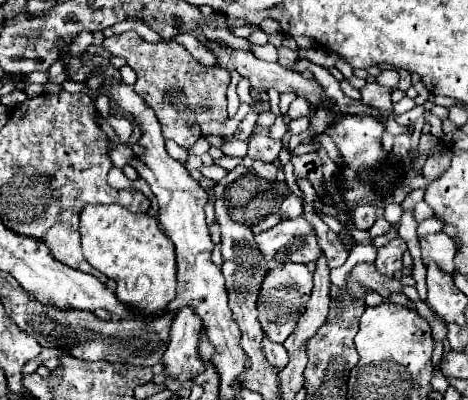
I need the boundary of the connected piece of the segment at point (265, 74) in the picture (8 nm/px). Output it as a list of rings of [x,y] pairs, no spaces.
[[[207,40],[205,48],[217,58],[217,64],[219,64],[221,68],[225,68],[227,72],[239,72],[243,78],[247,78],[247,80],[251,82],[251,88],[265,88],[265,90],[275,88],[275,90],[279,90],[279,92],[295,92],[295,94],[303,96],[307,102],[317,104],[317,106],[319,106],[319,100],[325,96],[323,88],[321,88],[315,80],[305,80],[301,74],[297,74],[297,72],[293,72],[293,70],[289,70],[289,68],[283,68],[283,66],[279,66],[279,64],[269,64],[269,62],[265,62],[265,60],[259,60],[259,58],[255,58],[253,52],[233,50],[233,48],[221,46],[221,44],[215,42],[215,40]]]

